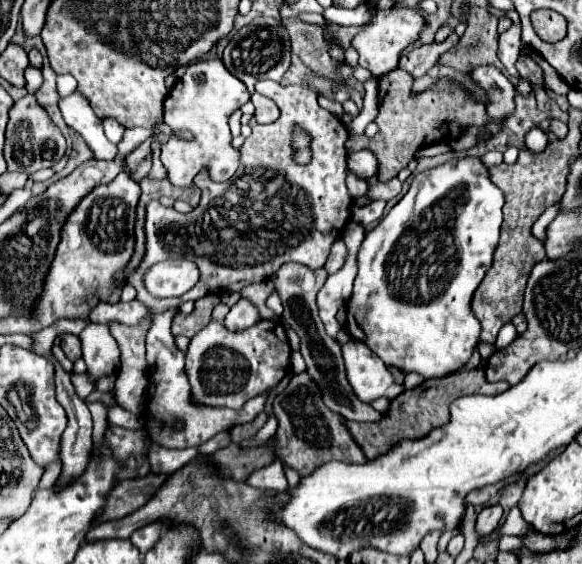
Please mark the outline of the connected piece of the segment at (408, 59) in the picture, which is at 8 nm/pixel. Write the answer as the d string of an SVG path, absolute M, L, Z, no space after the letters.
M453 33L443 43L435 43L433 41L433 43L406 50L399 59L398 68L413 73L413 77L421 77L437 63L437 59L447 49L455 47L457 43L459 43L459 37Z

